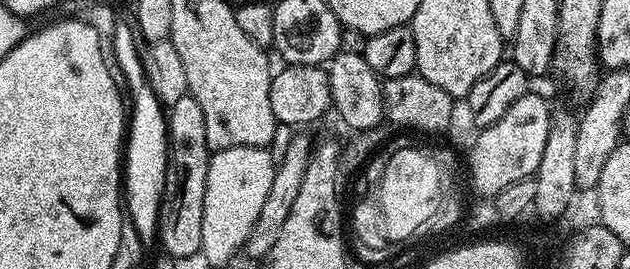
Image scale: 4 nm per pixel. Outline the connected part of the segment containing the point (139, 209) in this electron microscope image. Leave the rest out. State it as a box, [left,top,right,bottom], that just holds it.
[111,22,167,242]

